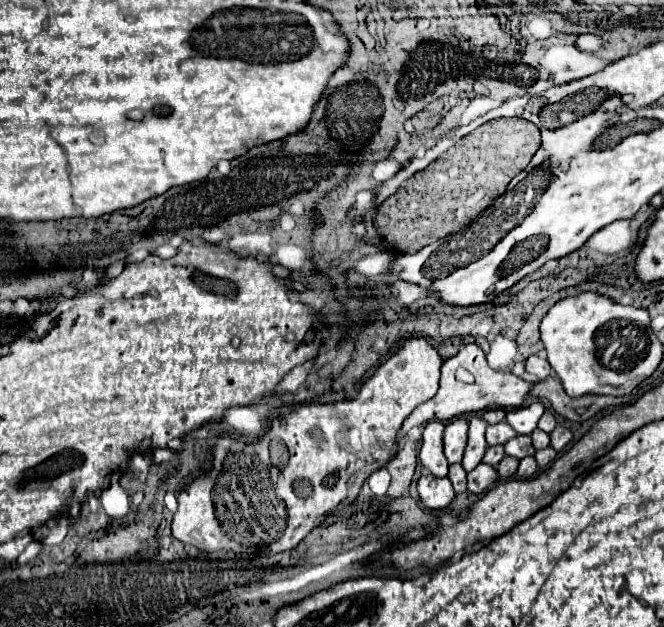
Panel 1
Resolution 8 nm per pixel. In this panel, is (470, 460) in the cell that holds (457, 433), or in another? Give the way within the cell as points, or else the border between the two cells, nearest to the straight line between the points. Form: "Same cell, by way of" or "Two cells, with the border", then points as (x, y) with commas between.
Two cells, with the border (461, 463), (467, 445), (468, 427), (471, 416)

